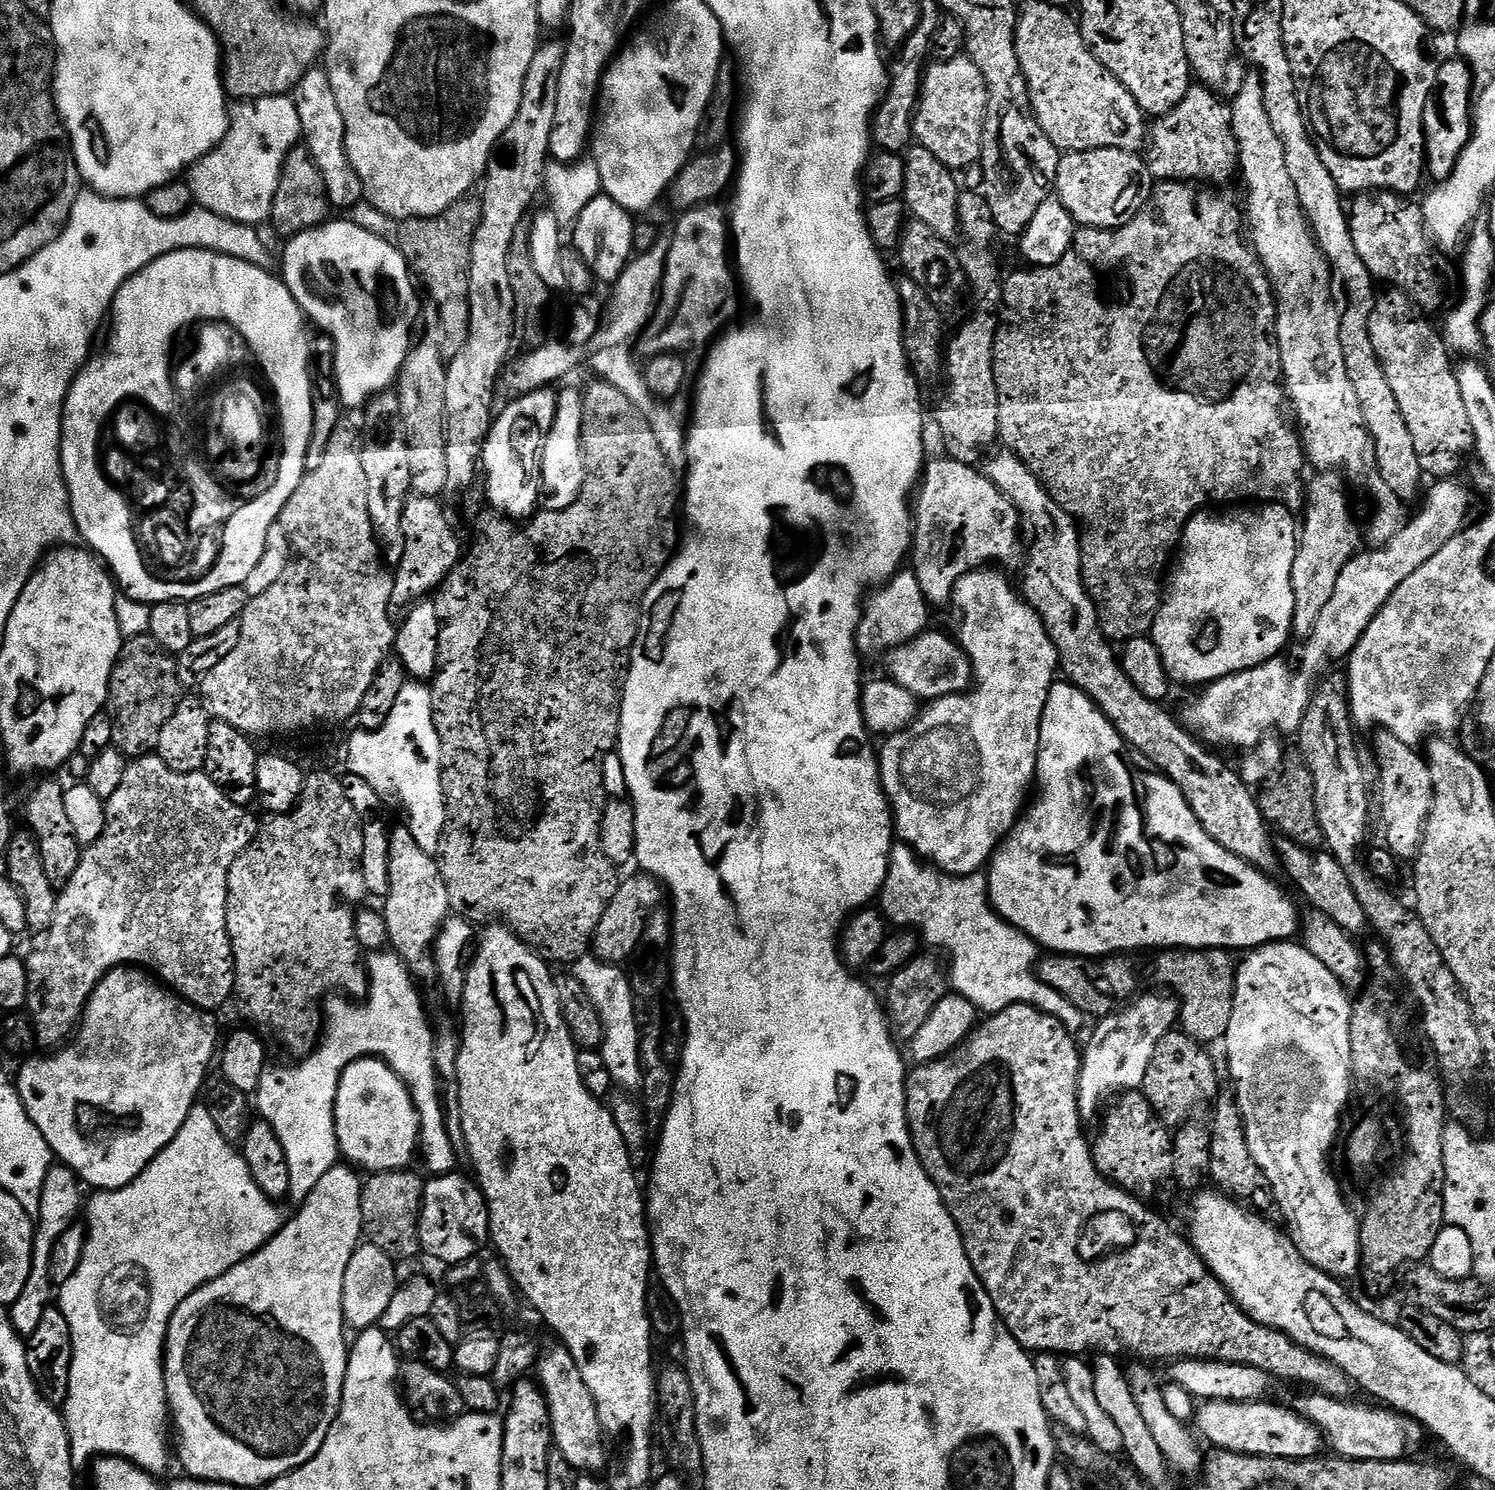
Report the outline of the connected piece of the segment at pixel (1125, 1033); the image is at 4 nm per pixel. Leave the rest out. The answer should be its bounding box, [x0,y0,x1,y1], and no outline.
[1076,995,1179,1122]

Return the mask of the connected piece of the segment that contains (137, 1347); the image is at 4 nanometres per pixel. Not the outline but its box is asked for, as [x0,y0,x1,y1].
[58,1106,286,1474]

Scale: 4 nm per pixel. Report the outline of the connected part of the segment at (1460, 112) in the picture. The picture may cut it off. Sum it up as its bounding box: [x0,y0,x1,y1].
[1424,58,1474,182]

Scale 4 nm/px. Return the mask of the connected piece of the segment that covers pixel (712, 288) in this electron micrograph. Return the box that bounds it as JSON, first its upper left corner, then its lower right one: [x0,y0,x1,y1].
[640,202,738,361]

